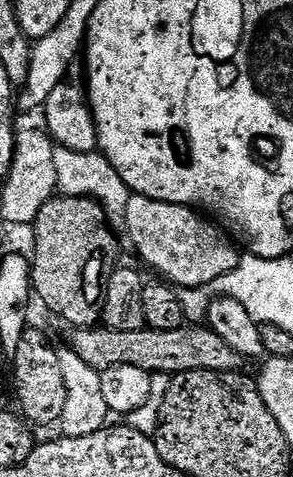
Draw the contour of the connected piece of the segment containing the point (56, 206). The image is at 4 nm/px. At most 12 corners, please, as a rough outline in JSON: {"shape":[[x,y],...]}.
{"shape":[[51,197],[34,220],[33,292],[97,326],[118,241],[98,201]]}

